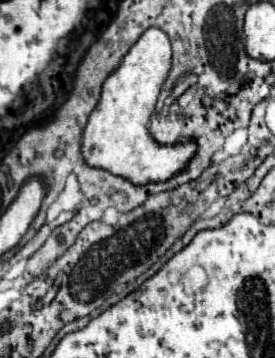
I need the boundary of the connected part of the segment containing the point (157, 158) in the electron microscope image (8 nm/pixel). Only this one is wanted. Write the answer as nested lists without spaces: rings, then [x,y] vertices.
[[[150,27],[132,45],[120,65],[122,67],[118,67],[104,81],[102,97],[88,119],[82,141],[84,161],[90,167],[98,167],[110,171],[112,175],[124,177],[134,185],[168,181],[186,171],[198,153],[198,143],[194,139],[162,145],[148,131],[148,121],[154,113],[160,89],[172,67],[172,47],[168,35],[158,27]]]

